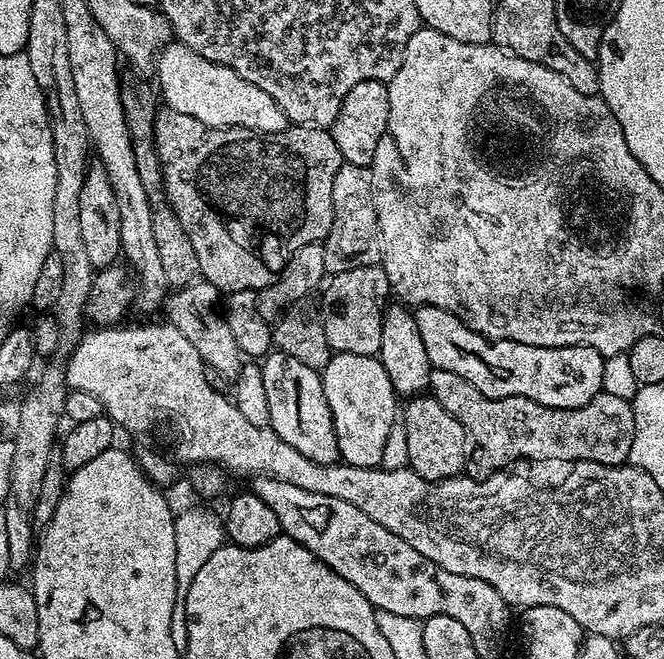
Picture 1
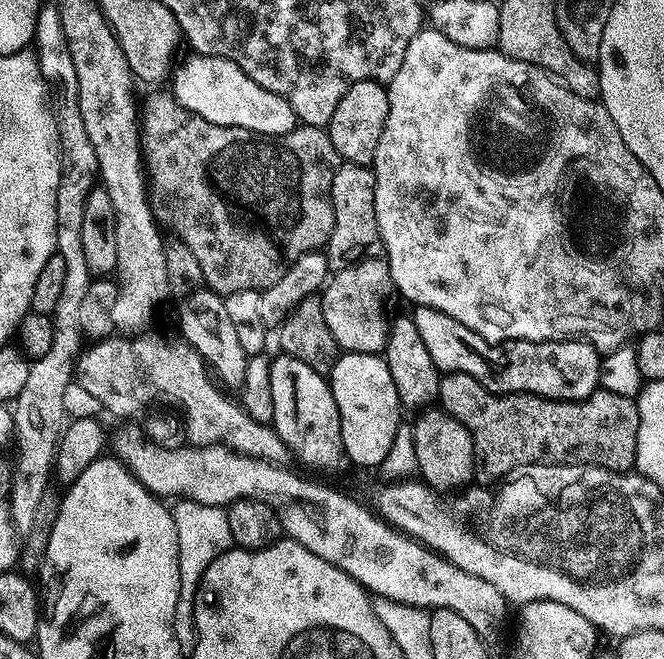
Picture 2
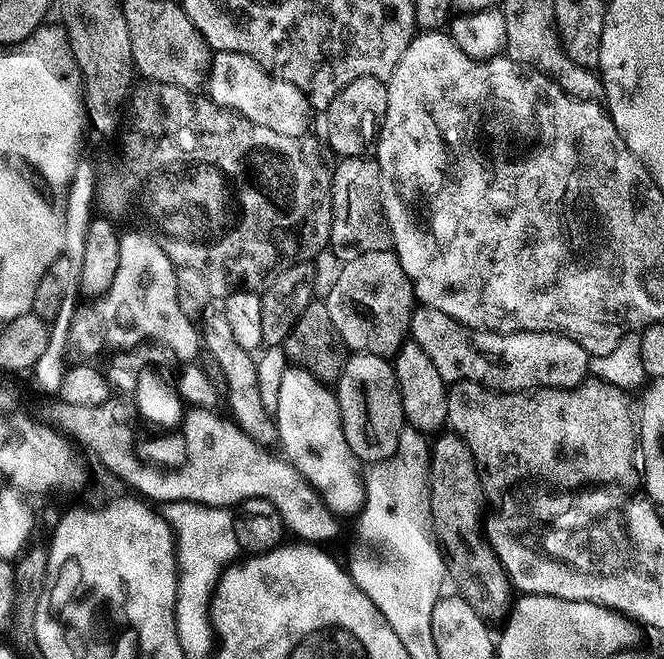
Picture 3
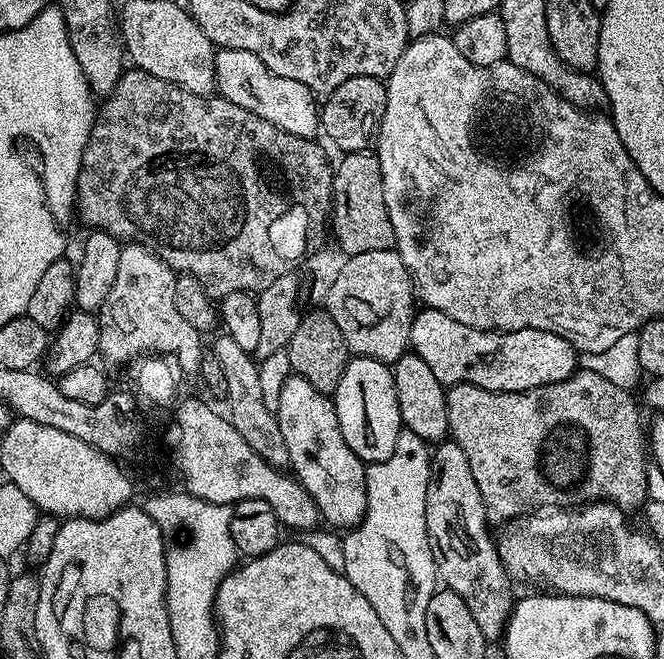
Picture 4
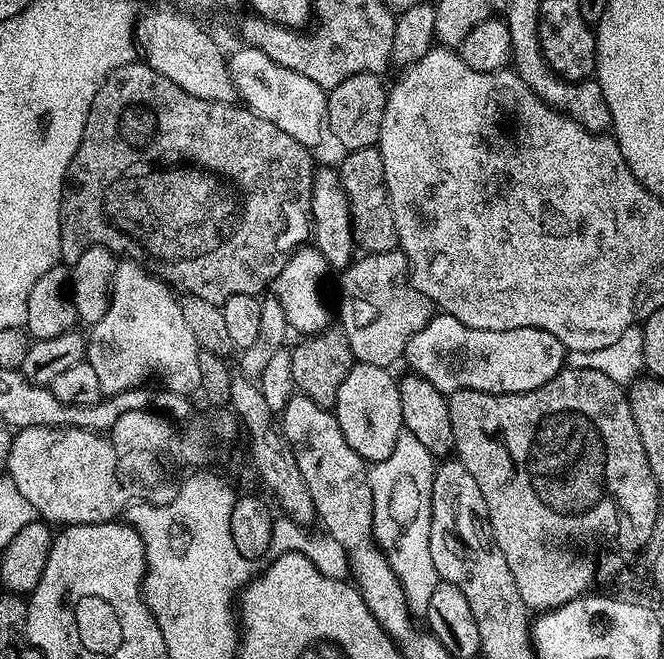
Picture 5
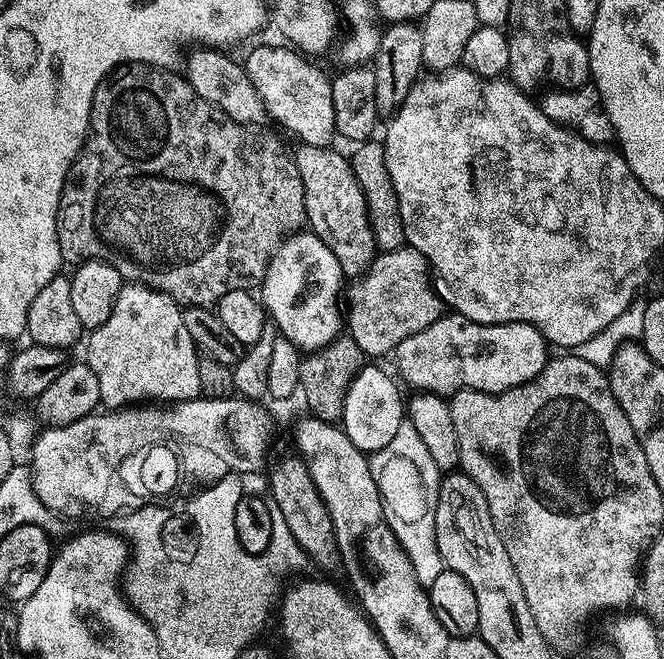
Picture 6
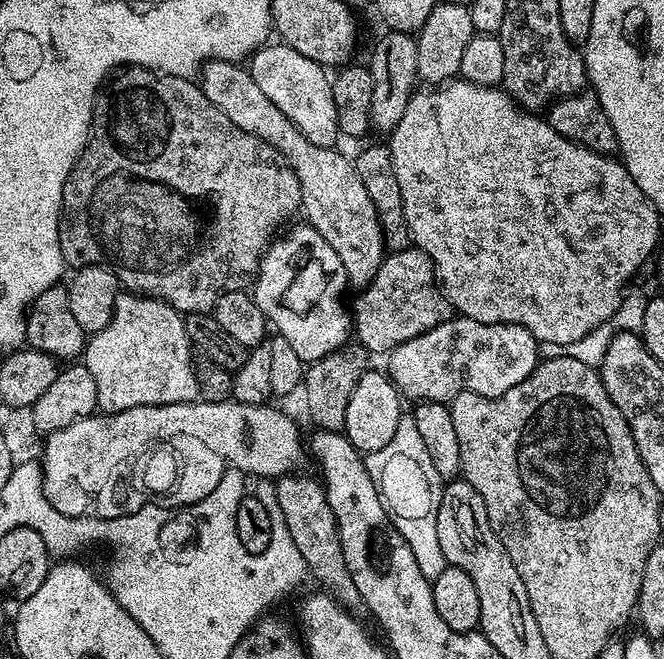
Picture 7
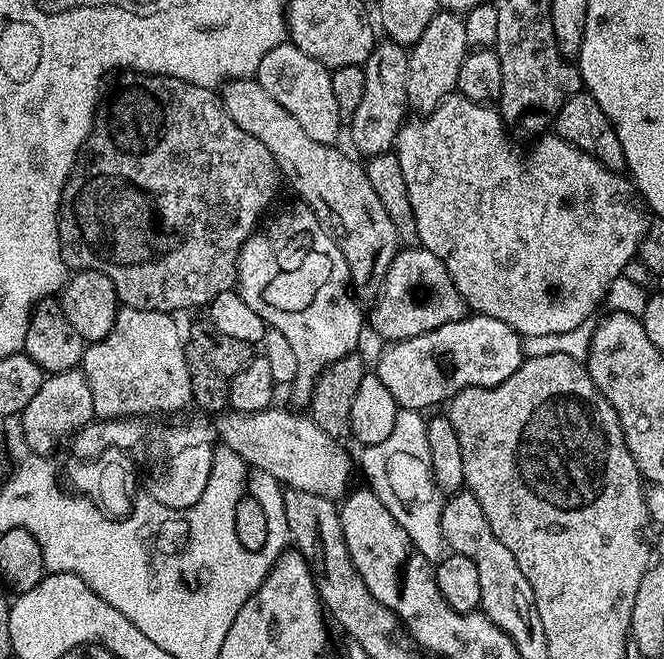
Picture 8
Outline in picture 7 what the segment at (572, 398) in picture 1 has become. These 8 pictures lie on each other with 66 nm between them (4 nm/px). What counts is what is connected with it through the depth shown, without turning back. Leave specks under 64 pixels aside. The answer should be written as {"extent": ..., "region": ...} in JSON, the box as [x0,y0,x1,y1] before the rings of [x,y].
{"extent":[387,315,542,404],"region":[[[457,315],[451,320],[434,326],[434,330],[426,330],[426,334],[418,334],[418,338],[410,338],[410,342],[402,342],[402,346],[393,348],[387,353],[387,375],[396,385],[401,397],[412,399],[412,402],[433,400],[439,404],[448,404],[458,394],[473,392],[486,398],[498,398],[506,394],[518,382],[530,378],[530,374],[542,359],[541,345],[526,330],[517,324],[487,324],[471,320],[469,316]]]}

